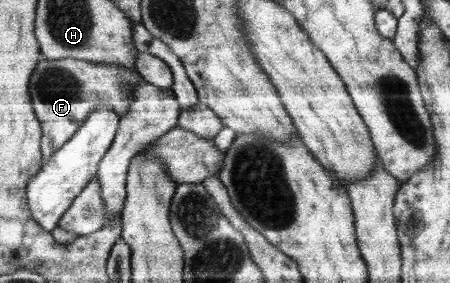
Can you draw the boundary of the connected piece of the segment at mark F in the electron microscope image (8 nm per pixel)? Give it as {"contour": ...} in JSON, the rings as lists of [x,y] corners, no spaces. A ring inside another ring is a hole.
{"contour":[[[43,59],[39,64],[39,72],[35,72],[35,80],[31,80],[31,96],[35,96],[35,112],[39,112],[42,125],[43,164],[47,163],[99,106],[107,106],[119,116],[130,110],[132,91],[127,87],[143,84],[138,73],[131,74],[127,68],[114,65],[101,65],[76,59],[49,61]]]}

